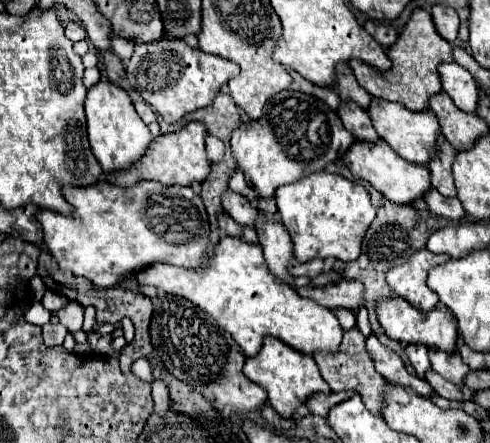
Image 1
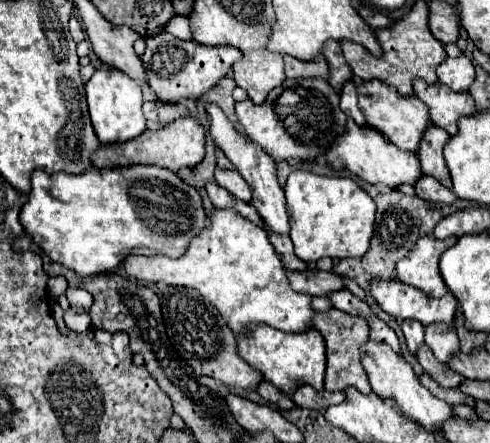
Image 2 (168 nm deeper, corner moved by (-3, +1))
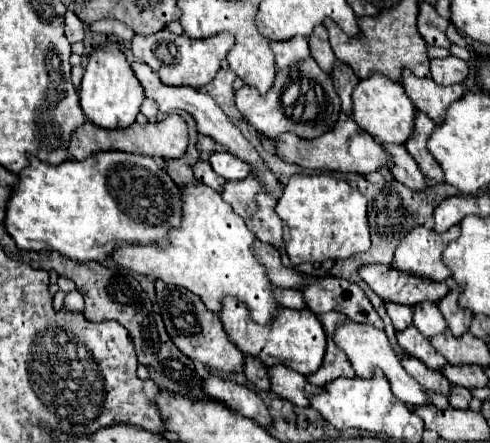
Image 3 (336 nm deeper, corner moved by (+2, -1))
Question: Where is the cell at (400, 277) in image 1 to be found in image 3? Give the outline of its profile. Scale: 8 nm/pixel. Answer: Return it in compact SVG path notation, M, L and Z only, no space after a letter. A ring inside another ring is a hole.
M416 226L398 244L394 266L402 272L444 282L450 276L450 270L442 262L442 252L450 242L458 238L458 234L460 226L452 226L446 234L438 234L426 226Z

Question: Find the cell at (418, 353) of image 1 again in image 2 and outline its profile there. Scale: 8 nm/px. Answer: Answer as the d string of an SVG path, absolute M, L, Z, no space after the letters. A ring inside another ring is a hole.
M405 322L405 324L401 324L401 330L403 330L403 334L405 334L409 352L411 352L411 354L417 354L419 346L425 344L425 340L423 340L425 328L423 328L419 322Z

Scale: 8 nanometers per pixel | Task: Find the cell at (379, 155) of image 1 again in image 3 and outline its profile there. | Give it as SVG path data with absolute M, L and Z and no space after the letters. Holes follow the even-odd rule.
M340 114L336 126L318 138L306 140L286 132L282 134L282 138L278 138L278 142L272 142L272 144L284 162L298 164L308 170L338 170L338 172L370 174L370 172L376 172L378 168L388 168L388 154L382 148L382 144L378 144L368 132L360 130L358 124L346 114Z

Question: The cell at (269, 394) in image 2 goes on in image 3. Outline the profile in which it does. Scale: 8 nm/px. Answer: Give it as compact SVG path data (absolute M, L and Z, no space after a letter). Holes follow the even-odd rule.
M246 356L244 374L246 374L248 382L252 382L256 388L260 388L260 390L270 390L270 380L268 380L268 376L266 376L266 366L262 366L262 362L258 362L258 358Z

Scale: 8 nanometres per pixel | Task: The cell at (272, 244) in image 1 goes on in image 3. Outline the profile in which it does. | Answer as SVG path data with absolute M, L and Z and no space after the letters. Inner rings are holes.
M132 62L132 70L134 70L136 78L140 80L140 84L142 84L144 92L146 92L146 98L156 100L160 112L170 114L170 112L174 112L174 110L178 110L178 108L184 110L184 112L188 112L188 114L196 120L196 126L198 126L198 132L200 132L200 134L212 136L218 144L224 144L224 146L228 148L228 152L236 154L238 158L242 158L246 164L252 166L252 172L258 176L258 180L266 186L266 190L268 190L272 196L276 196L276 198L282 196L282 186L280 186L280 182L276 180L276 176L268 170L266 162L258 156L258 152L252 148L252 144L242 136L242 132L240 132L240 130L228 120L228 116L218 108L218 104L214 102L214 98L210 98L208 94L202 94L200 90L190 90L190 86L180 86L180 88L176 88L176 86L166 86L166 84L160 82L158 76L154 76L154 70L150 70L150 66L146 66L146 64L142 64L142 62Z

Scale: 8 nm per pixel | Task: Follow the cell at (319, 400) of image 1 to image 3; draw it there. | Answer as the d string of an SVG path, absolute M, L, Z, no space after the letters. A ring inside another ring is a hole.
M270 366L268 374L270 374L270 390L300 408L308 406L308 396L320 392L318 386L310 384L302 374L286 366Z

